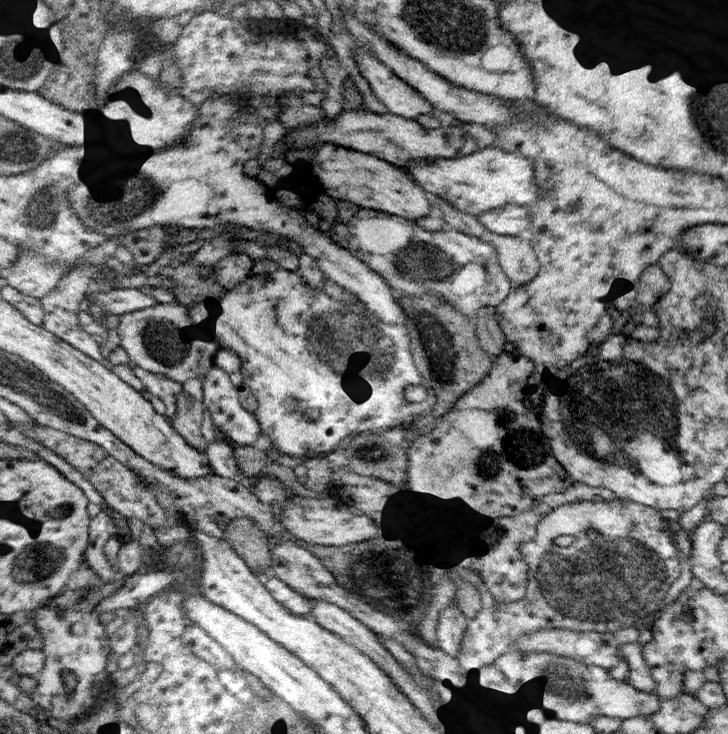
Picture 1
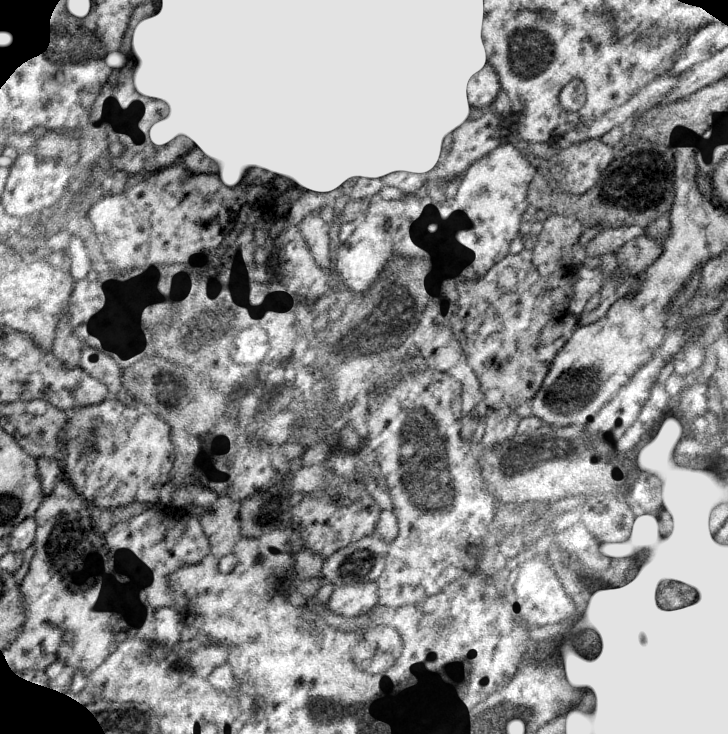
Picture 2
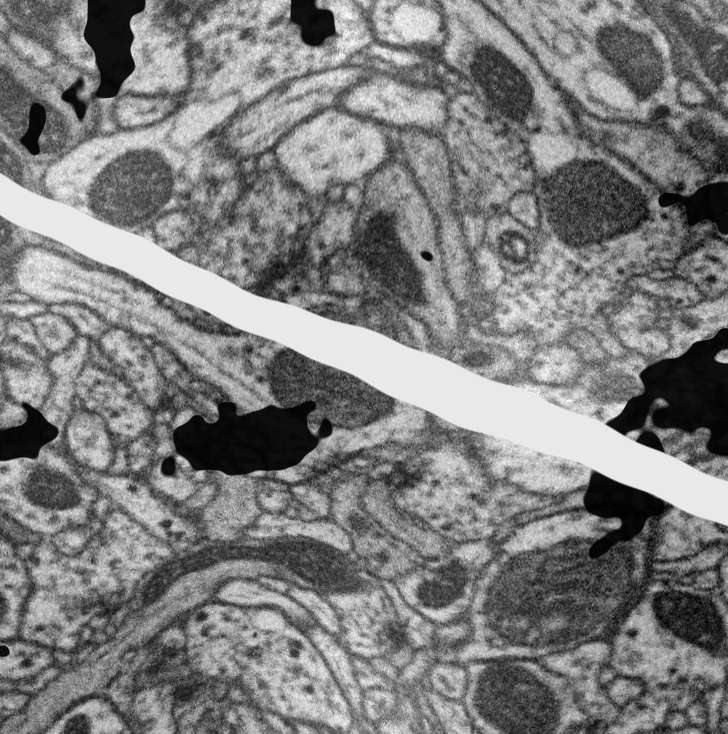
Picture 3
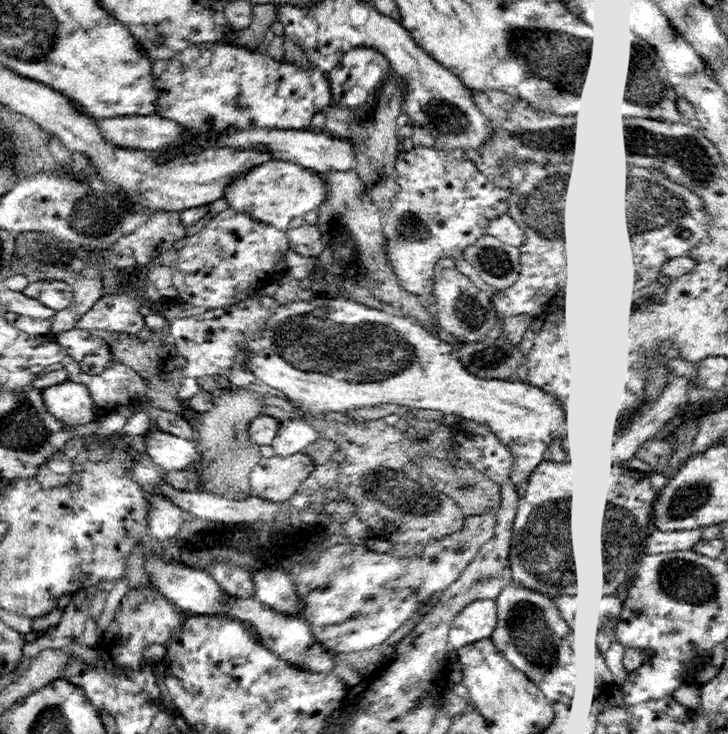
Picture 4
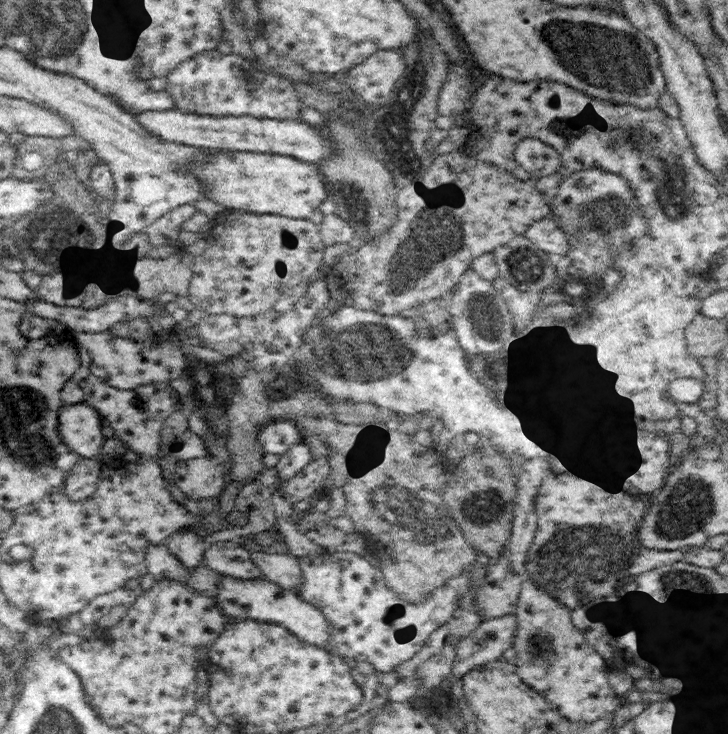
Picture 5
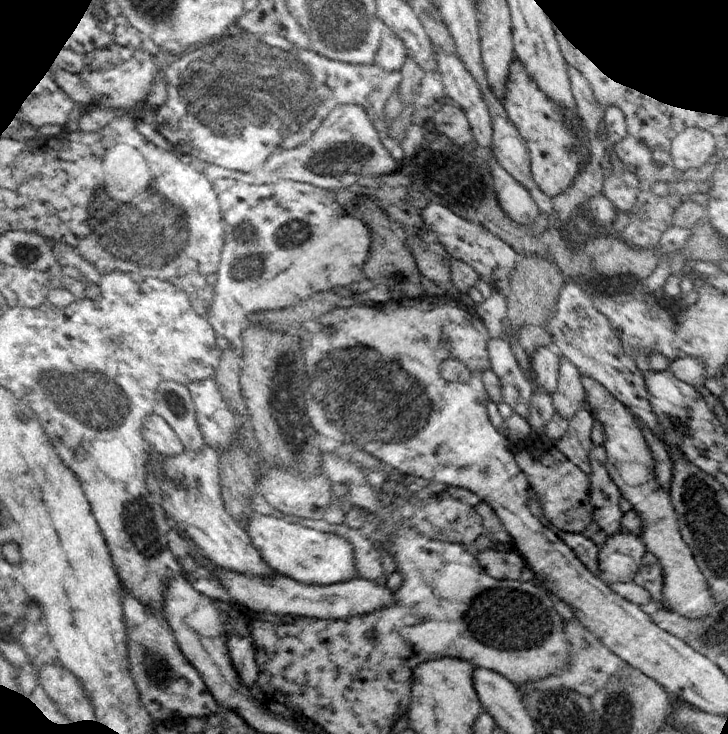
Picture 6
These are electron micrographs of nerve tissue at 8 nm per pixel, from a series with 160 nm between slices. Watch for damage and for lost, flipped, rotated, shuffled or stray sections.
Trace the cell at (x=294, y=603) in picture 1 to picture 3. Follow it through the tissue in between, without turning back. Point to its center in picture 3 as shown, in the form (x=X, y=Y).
(x=280, y=667)

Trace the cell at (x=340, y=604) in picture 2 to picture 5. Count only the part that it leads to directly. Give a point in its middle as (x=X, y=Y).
(x=549, y=236)

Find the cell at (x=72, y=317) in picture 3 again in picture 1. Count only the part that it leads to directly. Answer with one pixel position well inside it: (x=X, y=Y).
(x=115, y=303)

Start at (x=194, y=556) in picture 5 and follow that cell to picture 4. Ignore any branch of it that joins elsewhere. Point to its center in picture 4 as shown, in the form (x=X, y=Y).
(x=165, y=521)

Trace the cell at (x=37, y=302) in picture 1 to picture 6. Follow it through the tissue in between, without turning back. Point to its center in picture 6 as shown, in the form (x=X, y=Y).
(x=650, y=576)

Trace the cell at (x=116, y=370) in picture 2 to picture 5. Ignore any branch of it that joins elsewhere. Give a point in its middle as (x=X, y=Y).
(x=354, y=355)

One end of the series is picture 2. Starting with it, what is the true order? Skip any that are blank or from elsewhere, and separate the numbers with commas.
2, 5, 4, 3, 6, 1

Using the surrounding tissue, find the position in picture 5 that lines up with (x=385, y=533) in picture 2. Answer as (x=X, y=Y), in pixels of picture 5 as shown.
(x=490, y=257)

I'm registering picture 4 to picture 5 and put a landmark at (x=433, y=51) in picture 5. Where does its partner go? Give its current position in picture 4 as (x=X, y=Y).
(x=398, y=52)

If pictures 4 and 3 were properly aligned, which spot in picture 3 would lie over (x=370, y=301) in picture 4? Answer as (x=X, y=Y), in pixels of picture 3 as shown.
(x=389, y=289)

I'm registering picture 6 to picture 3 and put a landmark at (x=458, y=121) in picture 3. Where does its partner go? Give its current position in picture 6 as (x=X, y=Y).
(x=196, y=523)

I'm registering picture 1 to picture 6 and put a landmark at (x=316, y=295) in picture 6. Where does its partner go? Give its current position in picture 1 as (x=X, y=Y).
(x=441, y=416)

